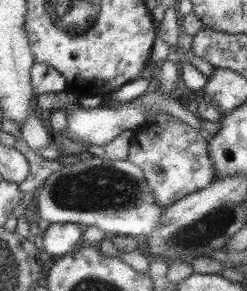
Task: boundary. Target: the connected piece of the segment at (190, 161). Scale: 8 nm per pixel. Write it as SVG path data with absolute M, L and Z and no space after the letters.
M173 117L162 124L148 121L134 129L129 139L127 160L142 171L154 202L164 208L214 181L207 153L207 138Z

